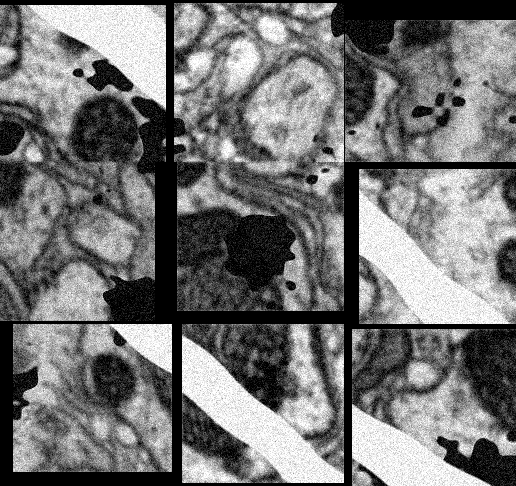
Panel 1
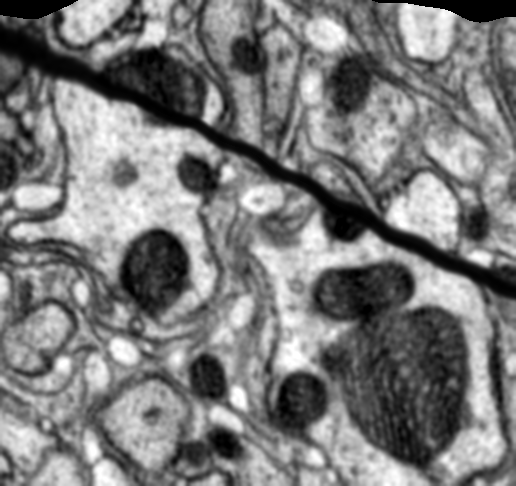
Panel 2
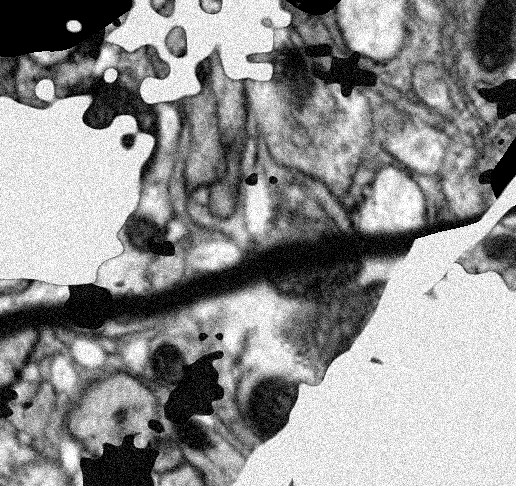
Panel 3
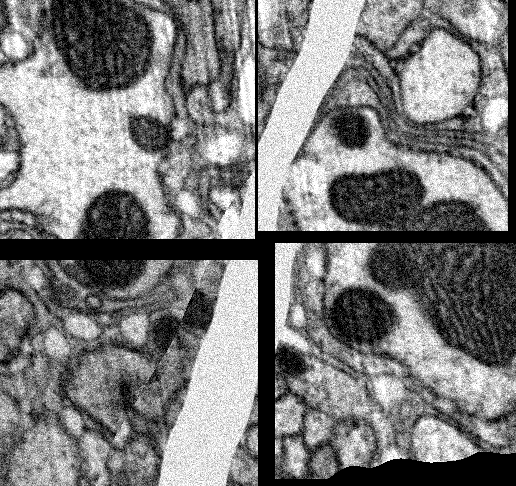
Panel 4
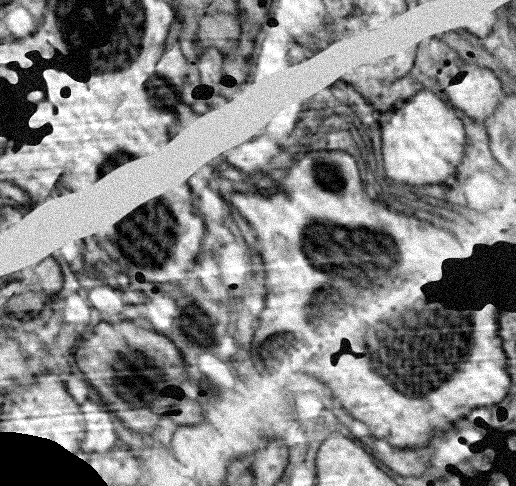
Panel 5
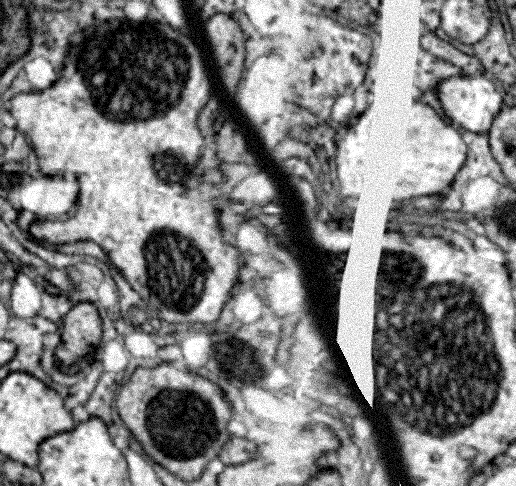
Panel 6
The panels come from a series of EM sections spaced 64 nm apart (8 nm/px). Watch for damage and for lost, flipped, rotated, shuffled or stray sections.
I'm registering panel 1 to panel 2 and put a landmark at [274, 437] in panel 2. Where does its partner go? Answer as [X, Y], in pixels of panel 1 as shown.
[89, 412]

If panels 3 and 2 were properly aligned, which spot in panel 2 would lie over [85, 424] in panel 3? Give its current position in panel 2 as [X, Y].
[111, 417]

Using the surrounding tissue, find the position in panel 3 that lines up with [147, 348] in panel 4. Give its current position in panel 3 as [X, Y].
[146, 375]

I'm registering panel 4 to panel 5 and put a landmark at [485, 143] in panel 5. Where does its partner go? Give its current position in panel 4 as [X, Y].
[502, 71]

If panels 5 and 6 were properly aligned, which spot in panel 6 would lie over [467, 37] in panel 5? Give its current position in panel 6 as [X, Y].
[456, 43]

